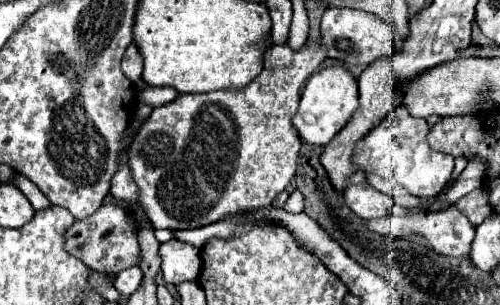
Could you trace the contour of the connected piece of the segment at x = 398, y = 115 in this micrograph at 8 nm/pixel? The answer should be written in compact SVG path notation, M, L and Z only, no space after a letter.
M398 105L368 135L364 135L356 143L352 163L362 173L372 173L382 179L398 181L410 195L416 197L436 195L450 181L454 157L430 149L426 141L428 131L430 125L426 123L426 119L412 117L406 105Z

